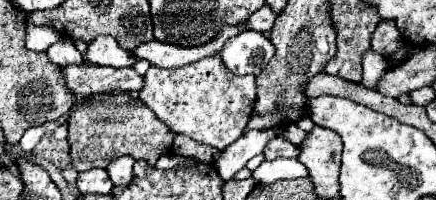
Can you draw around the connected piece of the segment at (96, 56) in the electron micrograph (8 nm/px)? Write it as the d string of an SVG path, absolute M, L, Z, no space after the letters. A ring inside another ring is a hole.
M100 35L98 39L90 41L86 59L90 63L106 67L132 67L136 63L136 57L132 53L126 53L110 35Z

